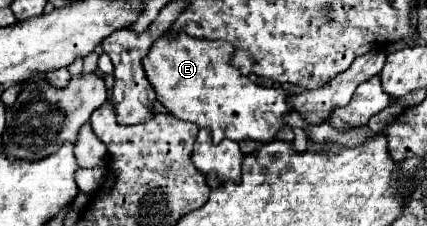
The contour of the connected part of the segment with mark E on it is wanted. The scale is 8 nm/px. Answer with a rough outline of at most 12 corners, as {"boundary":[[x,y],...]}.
{"boundary":[[163,34],[143,68],[167,112],[267,144],[287,92],[229,64],[229,42]]}

